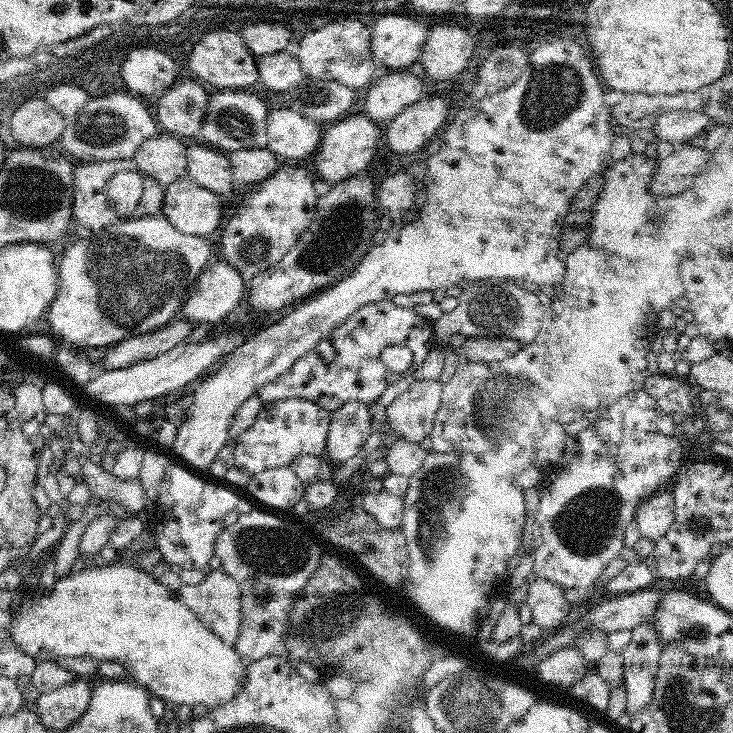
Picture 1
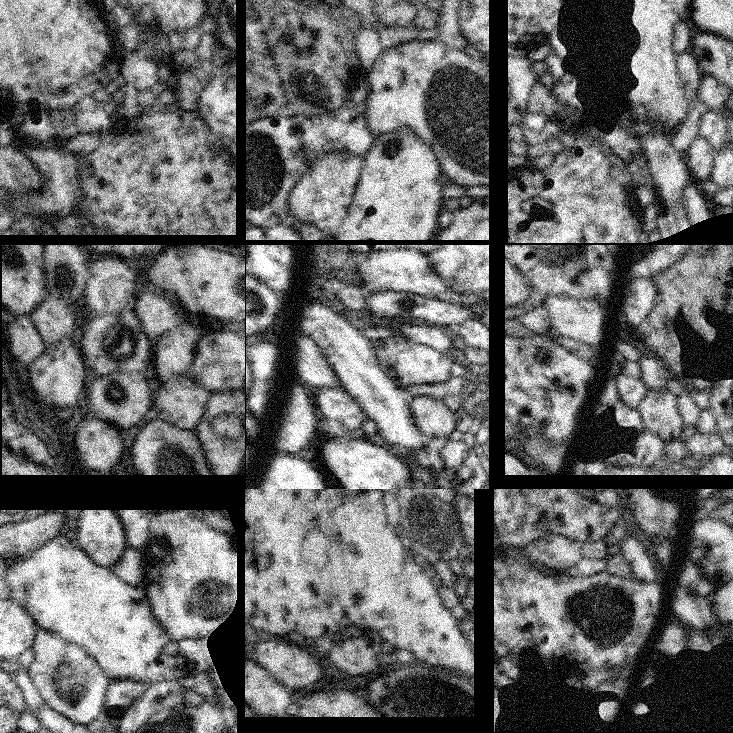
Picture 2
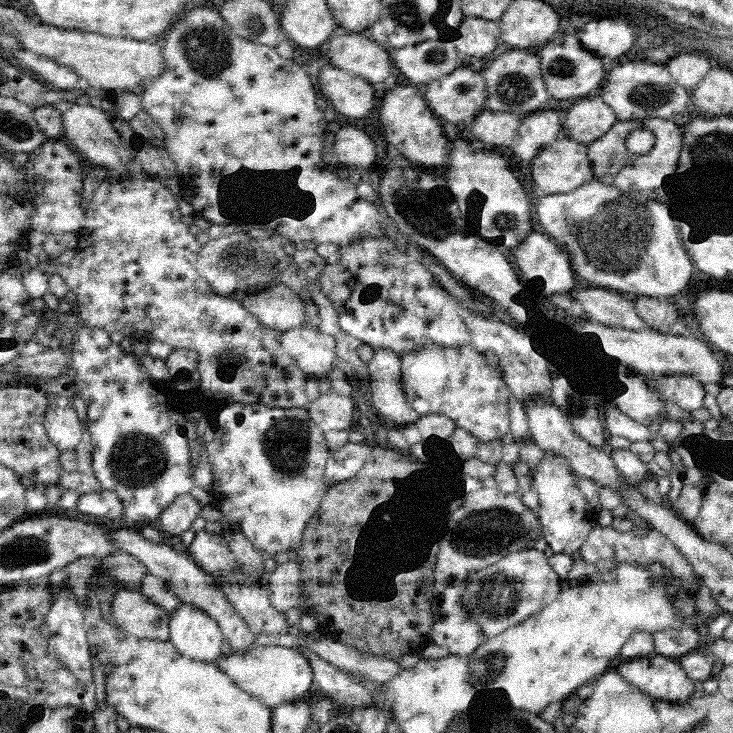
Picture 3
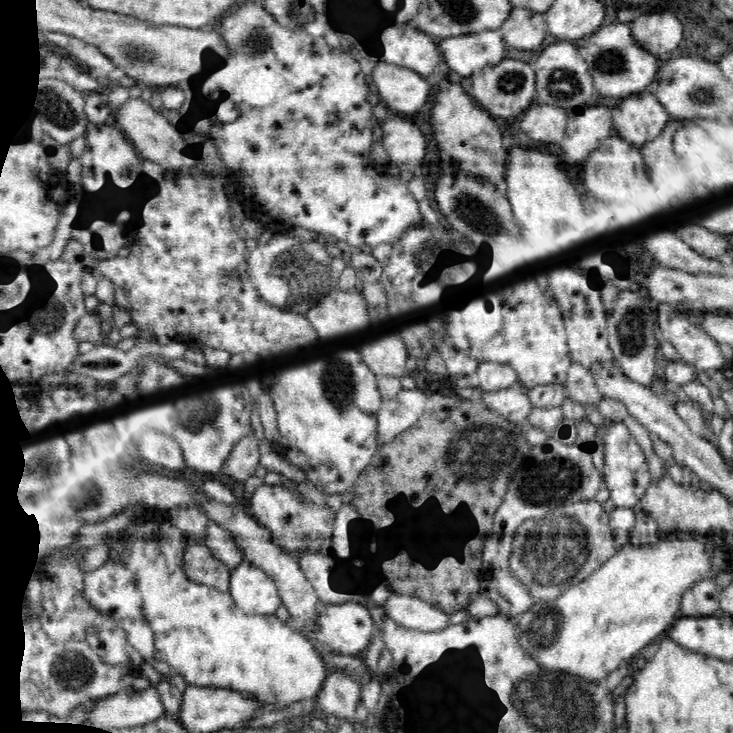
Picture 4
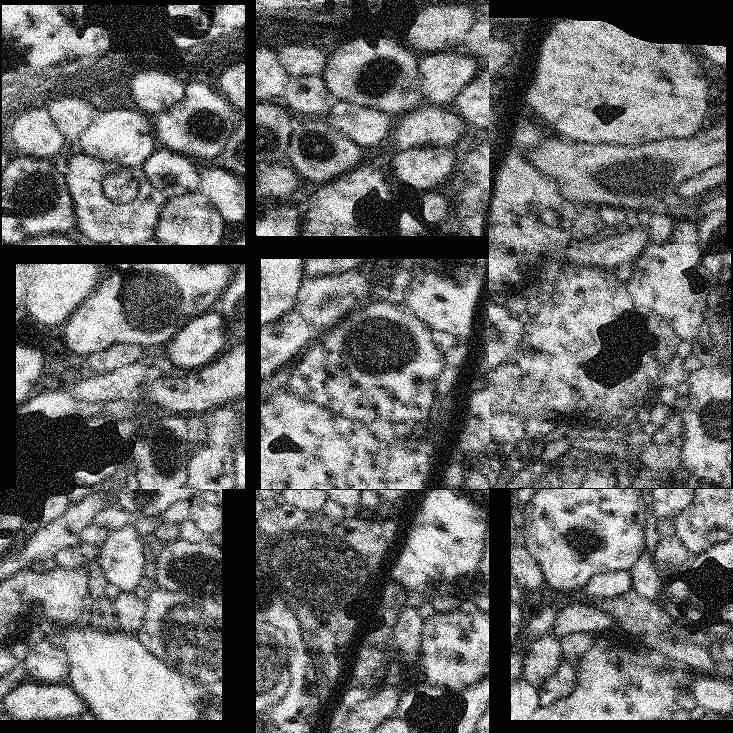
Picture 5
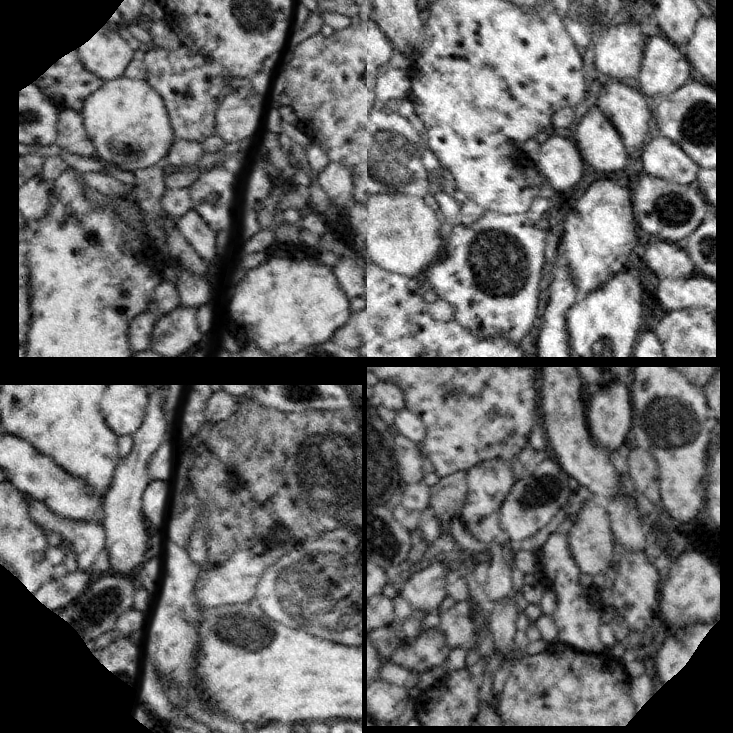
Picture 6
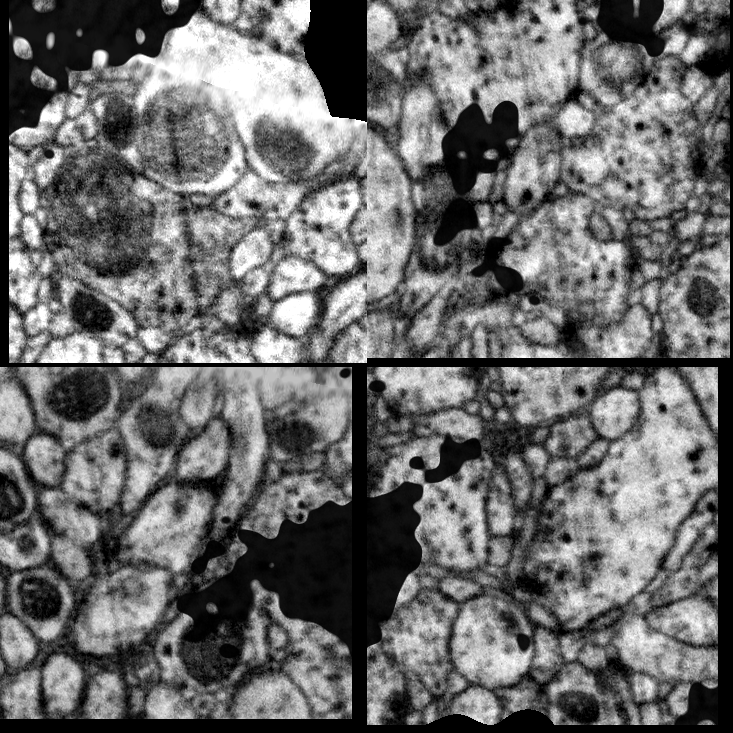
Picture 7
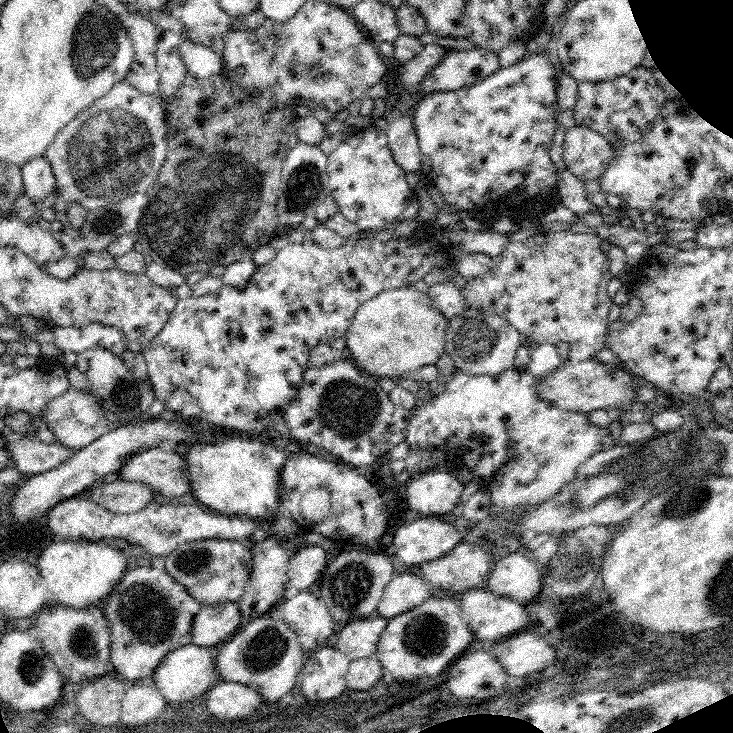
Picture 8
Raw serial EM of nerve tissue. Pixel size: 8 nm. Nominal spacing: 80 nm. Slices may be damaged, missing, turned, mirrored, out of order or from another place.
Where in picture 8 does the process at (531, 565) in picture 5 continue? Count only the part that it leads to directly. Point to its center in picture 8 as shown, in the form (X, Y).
(401, 138)

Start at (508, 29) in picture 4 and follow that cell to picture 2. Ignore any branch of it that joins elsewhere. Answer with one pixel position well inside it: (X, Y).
(54, 320)

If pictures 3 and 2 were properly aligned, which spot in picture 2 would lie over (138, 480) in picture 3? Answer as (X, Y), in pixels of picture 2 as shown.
(633, 608)

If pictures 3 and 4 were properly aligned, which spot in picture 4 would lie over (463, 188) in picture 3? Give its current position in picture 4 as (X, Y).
(512, 180)

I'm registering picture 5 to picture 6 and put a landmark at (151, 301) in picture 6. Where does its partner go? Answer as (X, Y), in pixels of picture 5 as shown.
(570, 664)

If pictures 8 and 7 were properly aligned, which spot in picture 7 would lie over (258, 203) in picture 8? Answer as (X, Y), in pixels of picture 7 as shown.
(96, 265)

